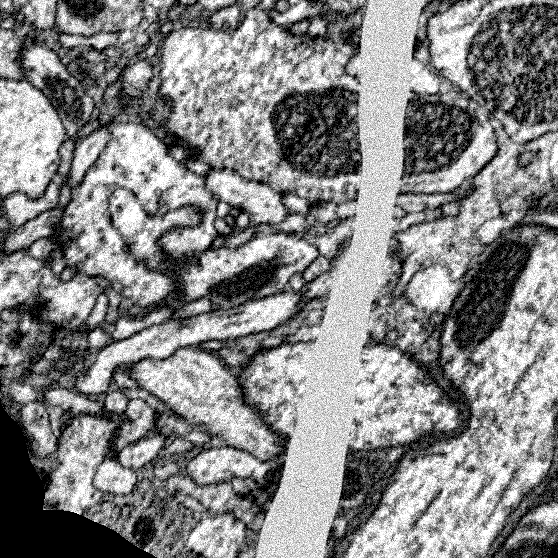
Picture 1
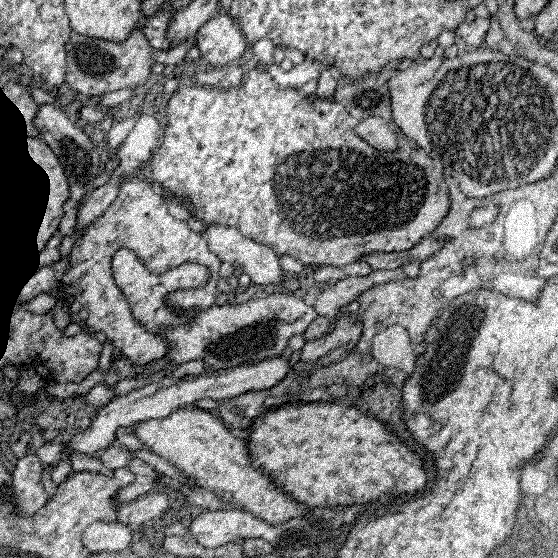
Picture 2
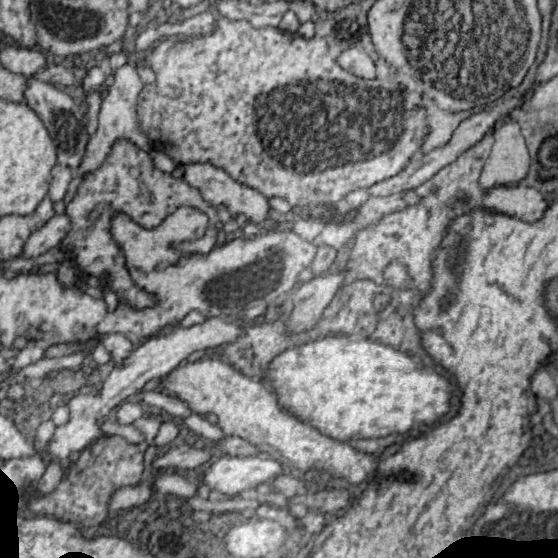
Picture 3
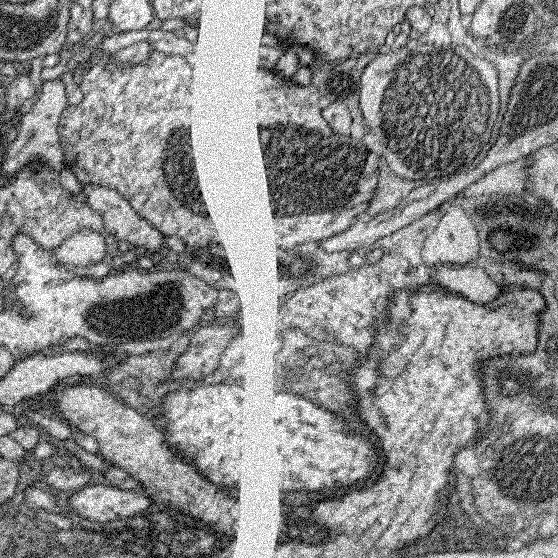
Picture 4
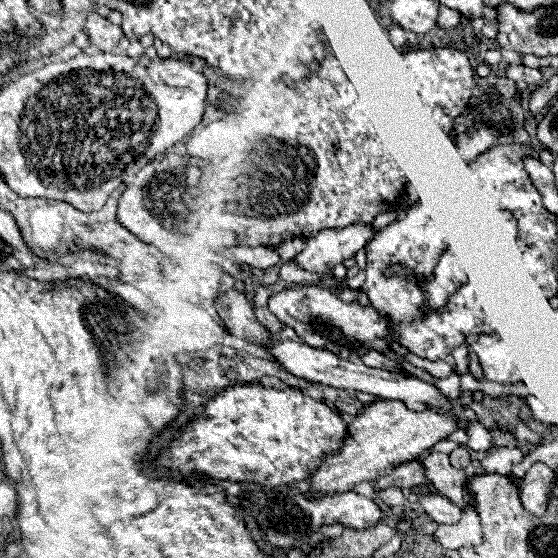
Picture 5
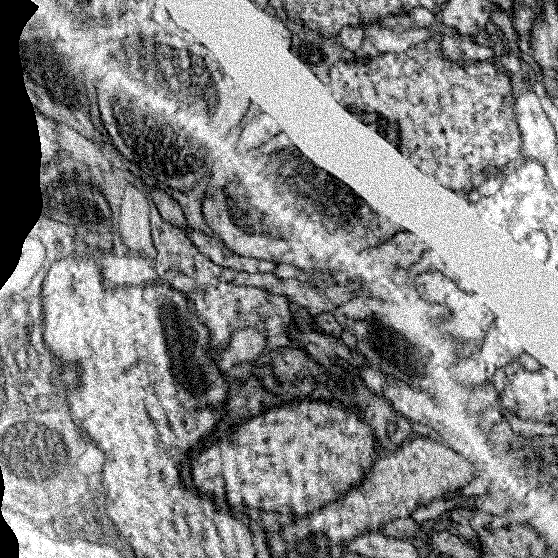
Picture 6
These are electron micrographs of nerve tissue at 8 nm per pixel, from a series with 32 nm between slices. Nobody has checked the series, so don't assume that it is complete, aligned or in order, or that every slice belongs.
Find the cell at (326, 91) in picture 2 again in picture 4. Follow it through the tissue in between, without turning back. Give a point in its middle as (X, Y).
(304, 57)

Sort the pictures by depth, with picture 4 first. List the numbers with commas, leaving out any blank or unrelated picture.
4, 3, 6, 2, 1, 5

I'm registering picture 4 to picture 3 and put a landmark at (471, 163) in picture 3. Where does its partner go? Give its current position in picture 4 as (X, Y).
(415, 235)

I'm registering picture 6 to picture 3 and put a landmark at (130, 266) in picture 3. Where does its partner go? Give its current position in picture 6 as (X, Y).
(484, 336)

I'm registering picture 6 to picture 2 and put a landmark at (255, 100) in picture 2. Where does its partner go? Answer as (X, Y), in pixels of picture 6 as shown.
(424, 69)

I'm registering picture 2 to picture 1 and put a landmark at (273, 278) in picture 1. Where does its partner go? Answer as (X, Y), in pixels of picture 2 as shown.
(272, 339)

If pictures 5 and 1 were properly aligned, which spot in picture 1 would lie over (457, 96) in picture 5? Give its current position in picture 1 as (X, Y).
(174, 76)

